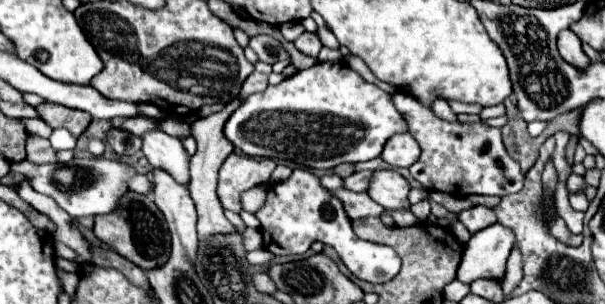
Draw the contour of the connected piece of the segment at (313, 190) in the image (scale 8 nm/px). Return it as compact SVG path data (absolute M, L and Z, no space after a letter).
M296 168L288 180L268 186L266 202L254 216L260 220L260 230L266 234L266 242L274 244L264 246L274 256L304 254L312 242L322 242L332 246L346 268L360 280L382 284L392 280L400 270L400 256L390 246L360 240L352 230L350 218L346 218L346 212L342 210L342 202L336 202L336 198L320 186L320 178L308 170Z

